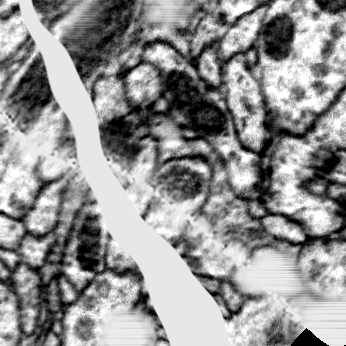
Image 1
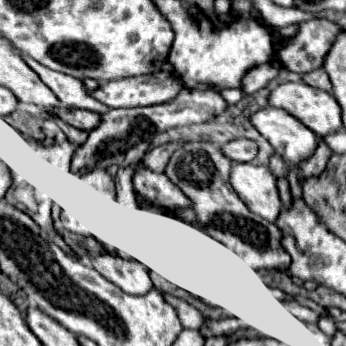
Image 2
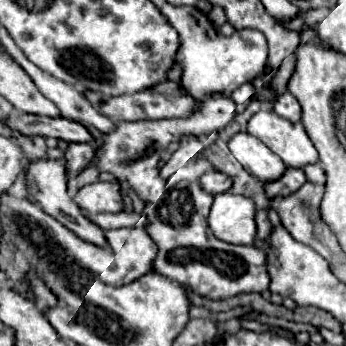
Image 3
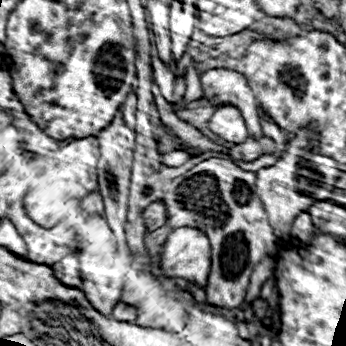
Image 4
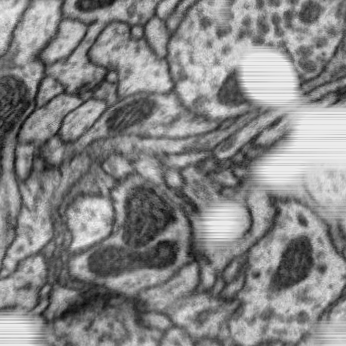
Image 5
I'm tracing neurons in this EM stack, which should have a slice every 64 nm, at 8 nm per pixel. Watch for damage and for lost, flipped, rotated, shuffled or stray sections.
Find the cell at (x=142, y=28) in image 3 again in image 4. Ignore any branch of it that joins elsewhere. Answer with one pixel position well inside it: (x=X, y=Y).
(x=68, y=46)

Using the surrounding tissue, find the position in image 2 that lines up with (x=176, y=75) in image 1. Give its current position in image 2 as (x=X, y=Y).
(x=89, y=150)

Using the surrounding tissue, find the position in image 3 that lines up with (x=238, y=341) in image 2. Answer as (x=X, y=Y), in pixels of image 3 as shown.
(x=244, y=332)

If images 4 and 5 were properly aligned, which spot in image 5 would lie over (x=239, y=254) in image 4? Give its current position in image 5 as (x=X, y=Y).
(x=108, y=264)

